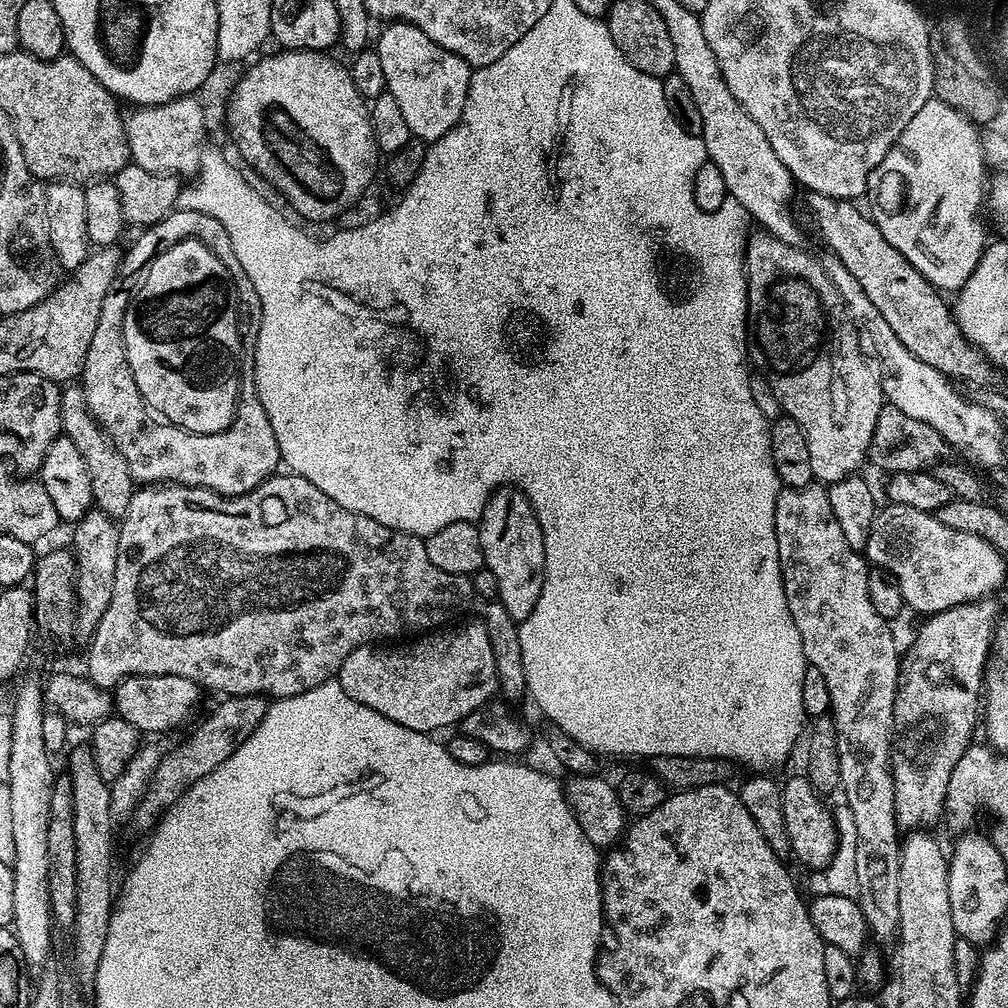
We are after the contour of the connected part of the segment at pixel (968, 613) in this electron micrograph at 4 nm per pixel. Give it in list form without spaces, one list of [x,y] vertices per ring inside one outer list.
[[[985,598],[975,600],[969,604],[959,604],[950,606],[950,610],[933,612],[927,617],[928,620],[916,632],[916,637],[912,640],[912,645],[908,649],[903,649],[900,657],[900,677],[896,687],[896,697],[894,698],[894,726],[892,727],[892,781],[894,782],[894,810],[896,811],[896,823],[904,830],[928,830],[931,824],[941,823],[944,814],[944,799],[950,786],[950,774],[954,774],[954,766],[958,766],[958,758],[966,754],[968,745],[973,743],[972,731],[977,731],[978,717],[982,712],[982,685],[986,680],[986,665],[990,659],[990,653],[994,648],[994,637],[996,626],[1001,619],[1000,608],[995,604],[995,599]]]

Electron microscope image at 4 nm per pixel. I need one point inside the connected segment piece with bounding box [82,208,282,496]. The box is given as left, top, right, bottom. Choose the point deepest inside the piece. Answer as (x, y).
(236, 460)

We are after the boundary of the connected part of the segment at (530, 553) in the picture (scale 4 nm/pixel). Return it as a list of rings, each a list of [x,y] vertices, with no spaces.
[[[501,486],[486,502],[478,527],[484,551],[484,567],[494,570],[494,578],[498,578],[498,602],[506,606],[510,618],[518,622],[530,618],[530,610],[534,610],[538,594],[542,594],[544,589],[546,575],[546,550],[539,516],[519,488]]]

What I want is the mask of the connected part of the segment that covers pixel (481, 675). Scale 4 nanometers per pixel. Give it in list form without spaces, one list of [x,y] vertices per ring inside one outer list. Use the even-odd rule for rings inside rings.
[[[476,622],[456,627],[448,626],[433,631],[427,638],[396,642],[391,646],[363,644],[350,654],[350,658],[346,658],[346,662],[342,662],[338,673],[342,690],[346,690],[354,702],[362,702],[362,706],[370,706],[370,710],[378,710],[378,714],[386,714],[390,722],[398,722],[398,726],[406,726],[410,730],[436,734],[439,728],[459,725],[471,712],[497,695],[498,685],[494,650],[490,648],[490,634],[486,634],[486,626],[483,622]]]

